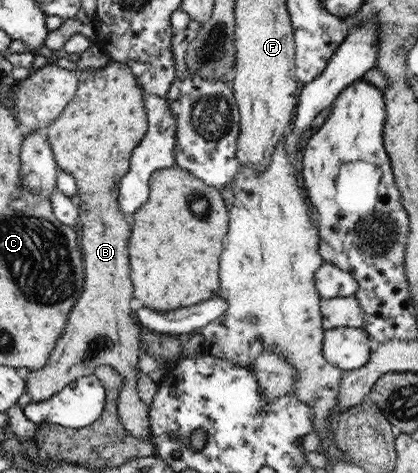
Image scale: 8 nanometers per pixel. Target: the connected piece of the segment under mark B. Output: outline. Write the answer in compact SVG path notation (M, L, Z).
M110 60L106 67L83 69L78 72L79 85L74 97L64 111L58 114L56 120L50 122L45 129L48 144L54 152L54 157L60 170L66 171L74 177L80 195L78 211L78 225L82 229L80 246L83 249L84 269L86 269L86 283L84 291L70 311L68 323L64 333L57 340L54 350L44 367L29 370L25 378L26 392L34 403L50 399L62 388L76 379L92 375L98 365L111 365L122 374L122 396L118 399L119 419L124 428L138 438L152 441L152 428L149 425L149 408L138 396L137 382L140 374L138 359L141 354L141 335L143 327L132 313L132 281L130 281L130 265L128 265L128 237L130 237L130 223L118 206L118 188L120 179L130 169L130 153L140 143L148 129L146 106L142 98L142 89L137 84L137 78L126 64Z

